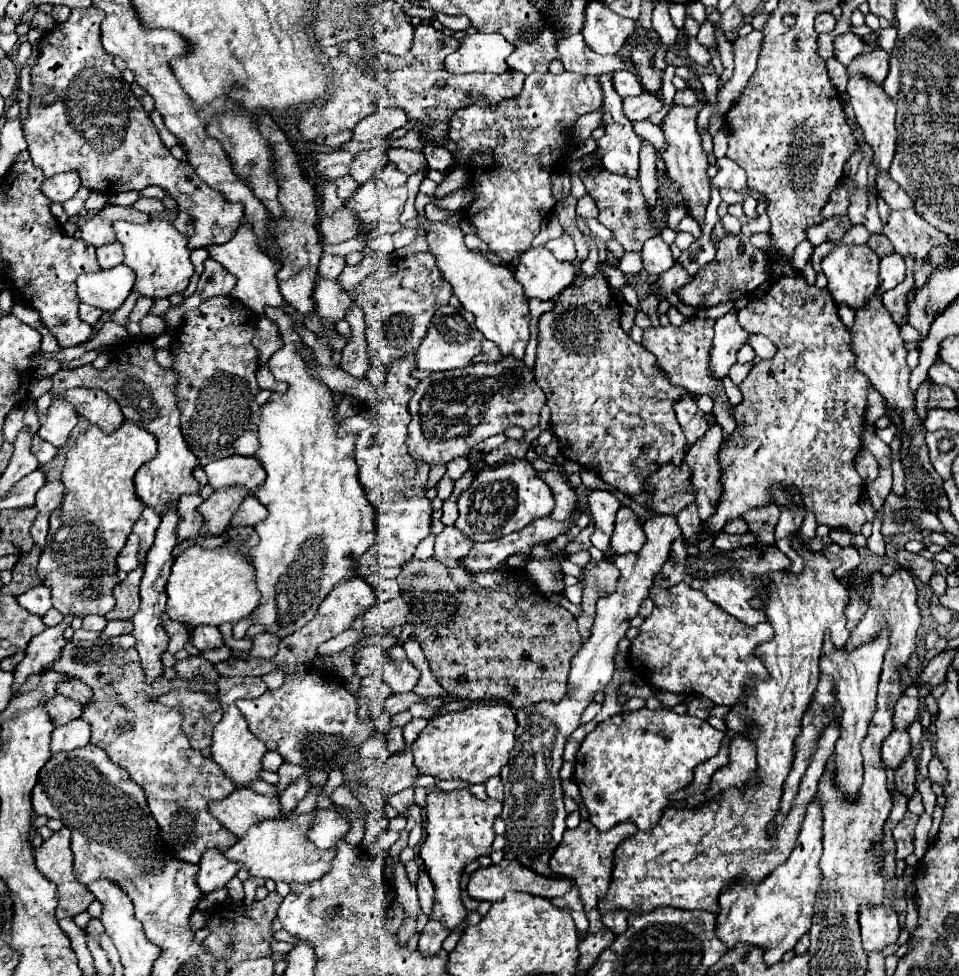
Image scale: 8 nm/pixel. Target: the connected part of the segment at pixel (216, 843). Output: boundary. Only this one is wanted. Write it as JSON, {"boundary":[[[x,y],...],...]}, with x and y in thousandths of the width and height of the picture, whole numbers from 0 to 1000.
{"boundary":[[[139,651],[101,657],[70,657],[70,661],[64,665],[64,673],[57,679],[53,679],[47,688],[59,688],[72,694],[80,694],[95,704],[97,720],[93,720],[93,724],[87,724],[84,733],[95,743],[95,761],[105,765],[118,782],[126,784],[137,794],[137,798],[149,806],[155,831],[168,849],[168,860],[178,868],[182,880],[189,880],[193,884],[208,884],[210,876],[216,870],[237,872],[239,868],[243,868],[243,864],[247,864],[247,858],[243,858],[218,831],[218,821],[235,819],[245,810],[243,802],[239,802],[239,798],[230,792],[222,778],[212,776],[205,767],[199,765],[195,753],[189,747],[189,728],[185,724],[174,724],[166,720],[166,714],[178,708],[210,708],[216,700],[214,694],[205,694],[199,698],[185,694],[176,698],[168,692],[164,694],[164,698],[155,700],[151,696],[151,688],[143,671]]]}

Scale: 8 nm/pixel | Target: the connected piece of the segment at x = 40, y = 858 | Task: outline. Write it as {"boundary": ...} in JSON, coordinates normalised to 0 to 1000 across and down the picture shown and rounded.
{"boundary":[[[70,847],[57,851],[53,856],[53,860],[45,862],[43,868],[36,870],[36,886],[41,890],[43,897],[47,897],[51,903],[55,903],[59,907],[59,919],[62,919],[62,929],[57,933],[59,942],[66,940],[78,940],[80,935],[91,933],[91,929],[99,923],[97,915],[91,913],[89,907],[80,905],[80,899],[76,894],[76,874],[74,874],[74,851]]]}

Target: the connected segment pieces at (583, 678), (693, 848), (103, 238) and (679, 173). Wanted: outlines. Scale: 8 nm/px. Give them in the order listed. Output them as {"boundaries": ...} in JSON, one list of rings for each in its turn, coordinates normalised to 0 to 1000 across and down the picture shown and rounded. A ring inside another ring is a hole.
{"boundaries":[[[[681,528],[679,532],[670,534],[670,544],[675,548],[675,556],[668,560],[668,565],[641,571],[641,581],[648,585],[643,603],[623,616],[623,632],[616,644],[616,653],[612,659],[608,659],[595,679],[595,708],[591,710],[591,714],[587,714],[583,720],[562,720],[539,728],[541,743],[537,749],[537,765],[531,776],[533,780],[522,788],[522,800],[527,804],[522,837],[529,845],[529,866],[533,872],[537,872],[539,882],[562,892],[564,897],[577,897],[570,884],[577,870],[585,864],[589,851],[591,831],[587,827],[587,808],[583,798],[589,759],[606,743],[606,733],[610,724],[618,718],[618,712],[635,702],[641,690],[639,673],[643,669],[643,659],[652,653],[652,647],[656,644],[656,634],[664,630],[666,618],[675,612],[677,601],[681,599],[681,591],[696,575],[700,556],[712,548],[704,528]]],[[[829,552],[827,560],[839,573],[839,583],[835,589],[827,587],[808,587],[804,589],[804,608],[802,614],[785,614],[785,622],[798,622],[798,630],[808,644],[808,653],[802,659],[796,659],[787,665],[787,671],[796,675],[802,685],[802,696],[791,698],[781,704],[775,716],[762,724],[756,735],[758,755],[754,757],[752,769],[725,786],[725,798],[718,808],[704,815],[712,819],[718,813],[737,810],[739,796],[754,784],[758,784],[760,759],[777,751],[789,763],[789,782],[791,782],[791,804],[781,804],[777,810],[754,810],[748,819],[737,821],[723,829],[696,827],[687,843],[677,851],[664,851],[654,858],[641,872],[641,890],[637,909],[631,921],[625,927],[627,935],[654,933],[658,938],[670,938],[687,929],[706,929],[706,931],[733,931],[739,935],[750,933],[750,913],[771,899],[796,901],[812,884],[821,880],[831,860],[839,827],[852,813],[852,802],[860,790],[862,778],[869,774],[869,763],[875,757],[875,743],[867,741],[846,778],[842,792],[835,798],[833,813],[827,821],[827,829],[819,839],[812,853],[802,858],[800,845],[812,831],[812,821],[816,813],[816,800],[821,798],[827,782],[827,759],[835,751],[835,735],[839,733],[852,698],[854,698],[854,673],[858,663],[860,647],[867,647],[867,657],[871,663],[879,663],[885,655],[881,642],[881,620],[883,603],[869,589],[869,577],[858,569],[844,567],[842,560]],[[785,739],[787,745],[779,745]]],[[[112,210],[105,216],[101,216],[97,222],[93,222],[84,233],[84,245],[97,253],[105,253],[120,247],[120,237],[116,233],[118,226],[130,224],[139,228],[151,228],[155,220],[143,216],[141,212],[124,212],[124,210]]],[[[704,108],[696,116],[696,120],[691,122],[691,128],[693,128],[691,136],[693,136],[693,142],[696,142],[698,151],[696,151],[693,159],[691,159],[691,163],[693,163],[698,181],[708,192],[708,198],[710,198],[712,206],[718,212],[718,220],[729,231],[733,231],[735,214],[737,214],[739,204],[741,204],[741,188],[739,188],[739,181],[737,181],[737,159],[731,153],[731,140],[727,136],[727,128],[725,128],[729,112],[731,112],[731,108],[725,108],[725,110]]]]}

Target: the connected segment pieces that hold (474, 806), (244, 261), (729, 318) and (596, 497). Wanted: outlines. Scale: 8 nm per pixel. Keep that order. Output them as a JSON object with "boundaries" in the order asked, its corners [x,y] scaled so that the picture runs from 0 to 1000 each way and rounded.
{"boundaries":[[[[487,808],[483,810],[460,810],[445,815],[445,860],[439,866],[439,880],[443,892],[454,909],[454,925],[449,942],[458,944],[468,954],[474,954],[487,942],[487,931],[481,923],[479,901],[487,884],[502,876],[512,876],[514,872],[514,839],[522,835],[522,823],[516,819],[497,819]]],[[[251,233],[247,235],[247,239],[243,241],[243,245],[239,245],[239,249],[233,251],[220,251],[216,253],[218,261],[228,267],[233,274],[237,274],[239,280],[243,280],[247,284],[247,292],[241,298],[241,304],[255,310],[255,315],[264,317],[268,323],[274,323],[276,315],[297,315],[297,306],[291,300],[291,290],[289,290],[289,278],[293,276],[293,269],[283,265],[276,257],[272,257],[268,253],[268,243],[262,237],[262,233]]],[[[760,319],[756,325],[748,327],[743,356],[739,360],[739,378],[743,382],[743,388],[752,390],[754,386],[758,386],[762,374],[766,372],[766,362],[777,349],[779,339],[775,339],[769,331],[766,319]]],[[[620,501],[614,505],[614,524],[616,524],[618,538],[620,538],[616,556],[627,565],[635,563],[635,552],[639,546],[639,536],[641,536],[641,528],[643,528],[645,519],[648,519],[648,515],[643,513],[643,509],[637,503]]]]}

